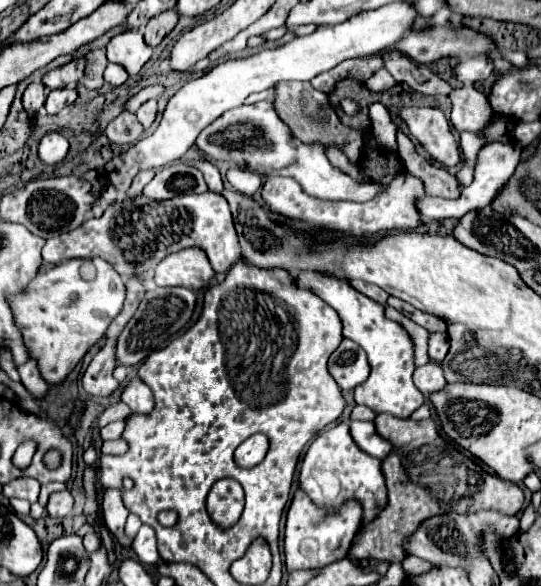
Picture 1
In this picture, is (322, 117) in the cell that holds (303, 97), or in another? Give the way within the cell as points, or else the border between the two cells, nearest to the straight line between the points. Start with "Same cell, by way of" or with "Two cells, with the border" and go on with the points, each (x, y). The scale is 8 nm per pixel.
Same cell, by way of (312, 109)

